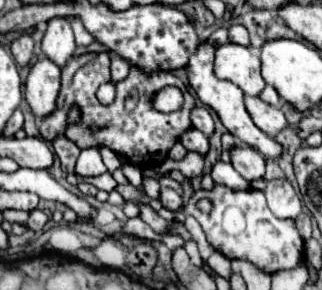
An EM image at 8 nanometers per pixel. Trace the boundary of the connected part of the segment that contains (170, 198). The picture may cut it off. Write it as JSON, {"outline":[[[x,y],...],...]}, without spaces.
{"outline":[[[160,188],[160,202],[162,202],[162,206],[166,206],[170,210],[180,210],[182,208],[182,198],[172,188]]]}

